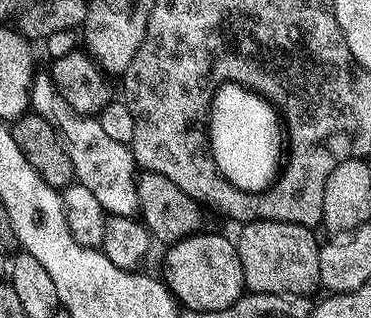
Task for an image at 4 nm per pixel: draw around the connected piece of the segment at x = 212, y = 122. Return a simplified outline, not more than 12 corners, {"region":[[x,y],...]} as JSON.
{"region":[[221,84],[210,153],[232,186],[262,192],[284,156],[278,112]]}

